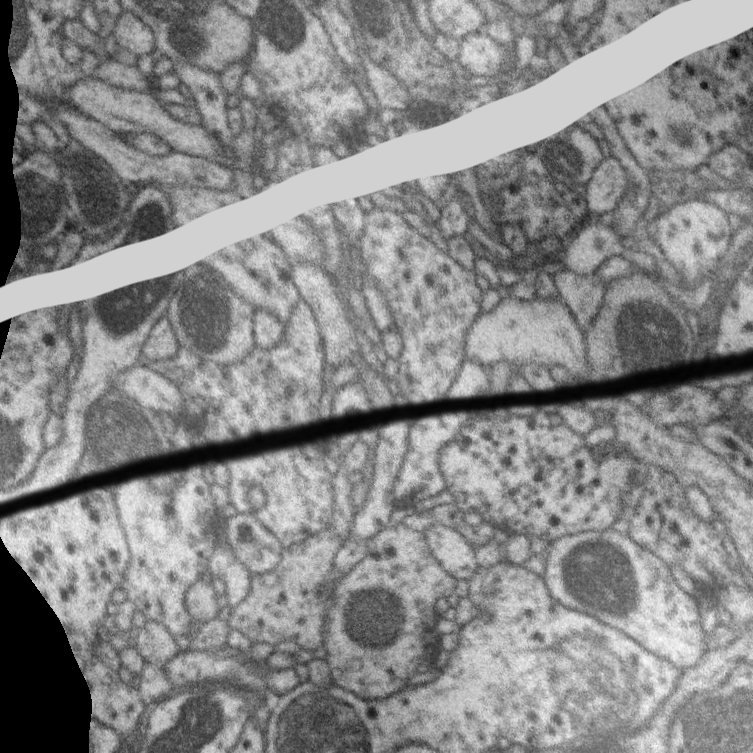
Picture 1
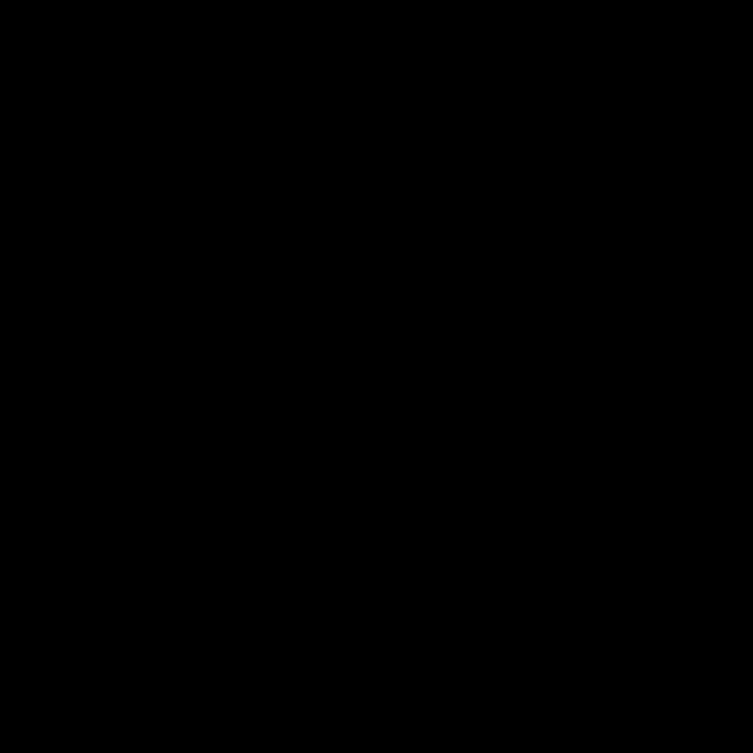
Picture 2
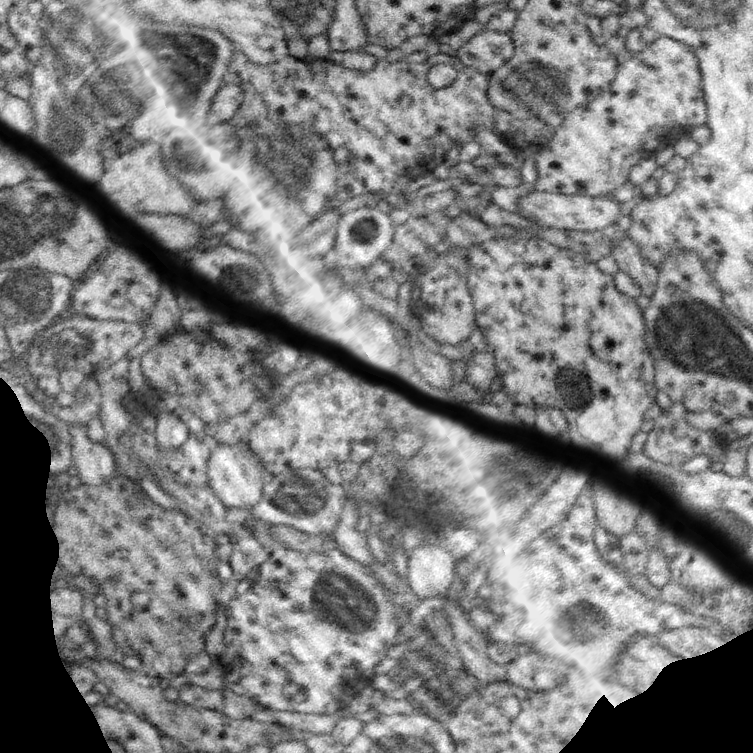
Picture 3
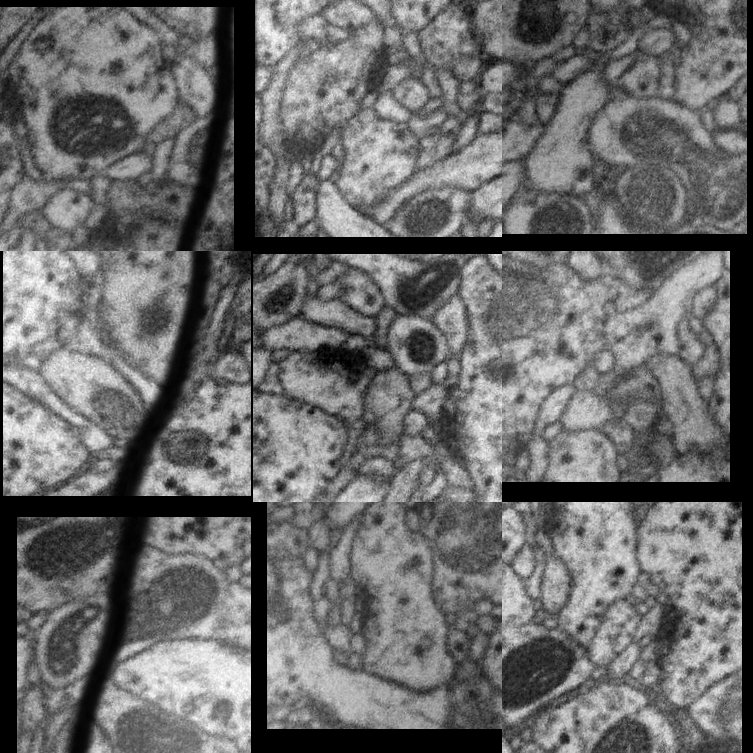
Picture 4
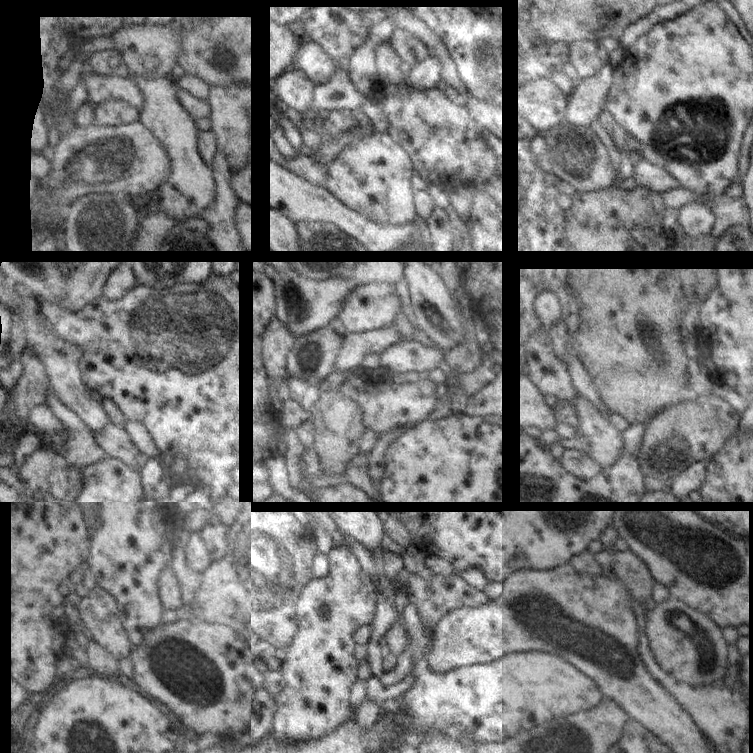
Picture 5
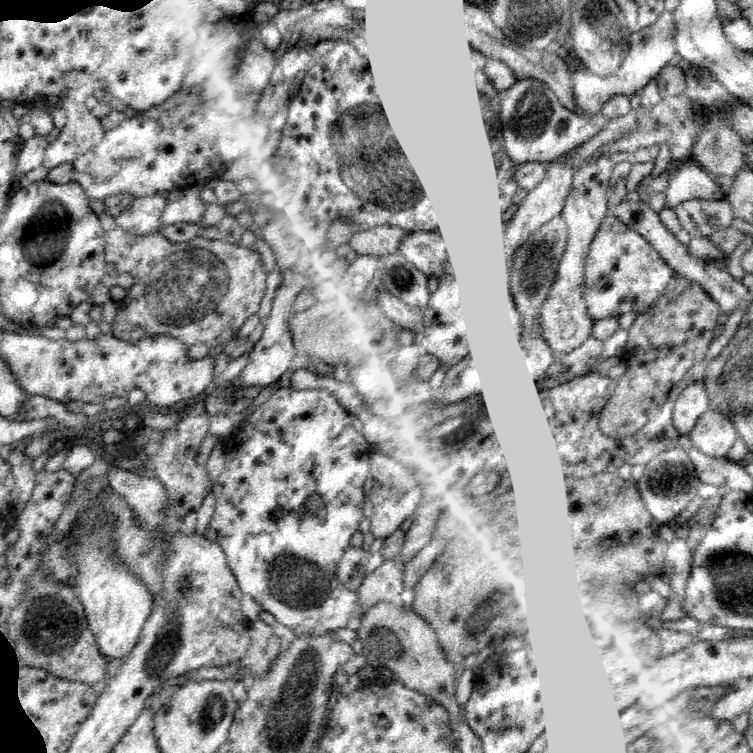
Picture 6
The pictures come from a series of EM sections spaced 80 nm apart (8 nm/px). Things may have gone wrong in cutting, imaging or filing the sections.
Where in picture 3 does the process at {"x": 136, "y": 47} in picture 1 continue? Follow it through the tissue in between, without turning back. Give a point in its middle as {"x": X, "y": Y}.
{"x": 5, "y": 171}

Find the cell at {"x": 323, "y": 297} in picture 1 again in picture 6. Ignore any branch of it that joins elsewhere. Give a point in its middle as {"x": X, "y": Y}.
{"x": 380, "y": 242}

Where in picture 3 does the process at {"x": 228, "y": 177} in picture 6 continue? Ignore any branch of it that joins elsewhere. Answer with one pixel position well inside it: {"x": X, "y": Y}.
{"x": 347, "y": 32}

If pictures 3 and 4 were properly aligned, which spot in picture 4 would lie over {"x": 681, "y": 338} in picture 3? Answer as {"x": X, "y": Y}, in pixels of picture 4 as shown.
{"x": 184, "y": 586}

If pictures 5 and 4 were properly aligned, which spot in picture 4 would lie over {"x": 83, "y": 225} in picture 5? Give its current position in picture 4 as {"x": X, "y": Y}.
{"x": 668, "y": 200}

